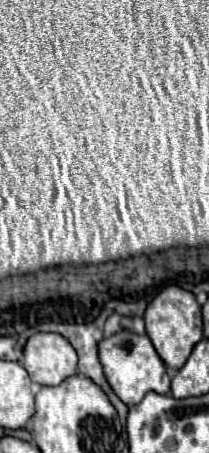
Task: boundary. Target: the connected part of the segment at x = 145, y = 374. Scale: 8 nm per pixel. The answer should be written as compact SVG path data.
M120 329L118 333L98 343L98 359L104 367L104 375L110 387L126 405L136 405L136 401L140 401L140 397L144 397L148 389L156 389L156 393L170 393L172 373L156 353L148 335L138 335L128 329Z

